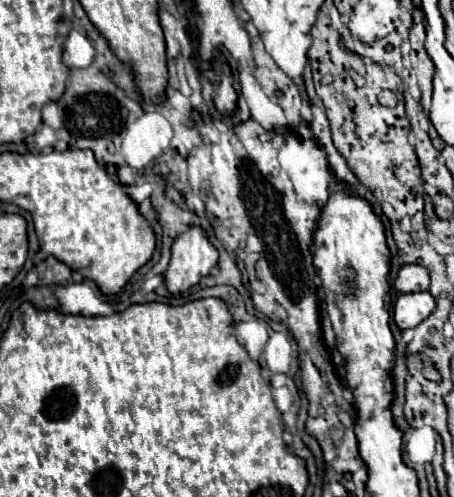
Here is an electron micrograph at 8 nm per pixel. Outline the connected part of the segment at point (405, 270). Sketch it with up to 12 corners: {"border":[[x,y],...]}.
{"border":[[403,265],[395,277],[399,293],[429,289],[423,265]]}

